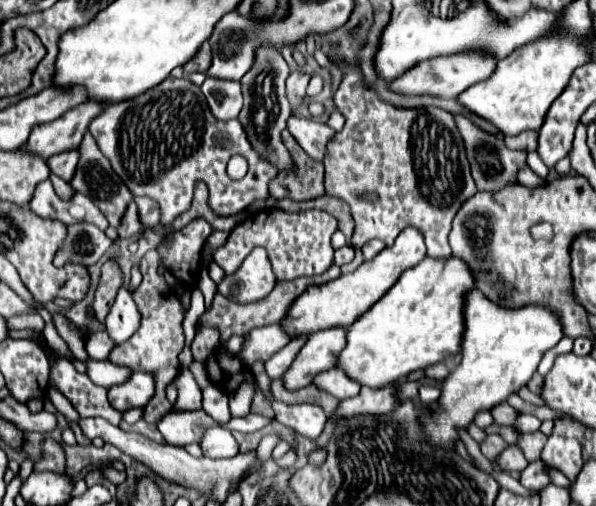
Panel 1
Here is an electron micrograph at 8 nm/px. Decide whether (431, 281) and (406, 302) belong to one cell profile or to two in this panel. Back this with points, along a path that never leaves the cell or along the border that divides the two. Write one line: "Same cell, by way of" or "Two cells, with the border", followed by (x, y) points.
Same cell, by way of (416, 286)

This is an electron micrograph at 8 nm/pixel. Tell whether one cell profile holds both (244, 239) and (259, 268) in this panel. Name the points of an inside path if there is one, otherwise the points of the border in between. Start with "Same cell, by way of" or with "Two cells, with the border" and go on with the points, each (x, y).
Two cells, with the border (226, 275), (237, 272), (242, 266), (244, 259), (257, 246), (262, 246), (267, 251), (272, 271), (277, 280)

